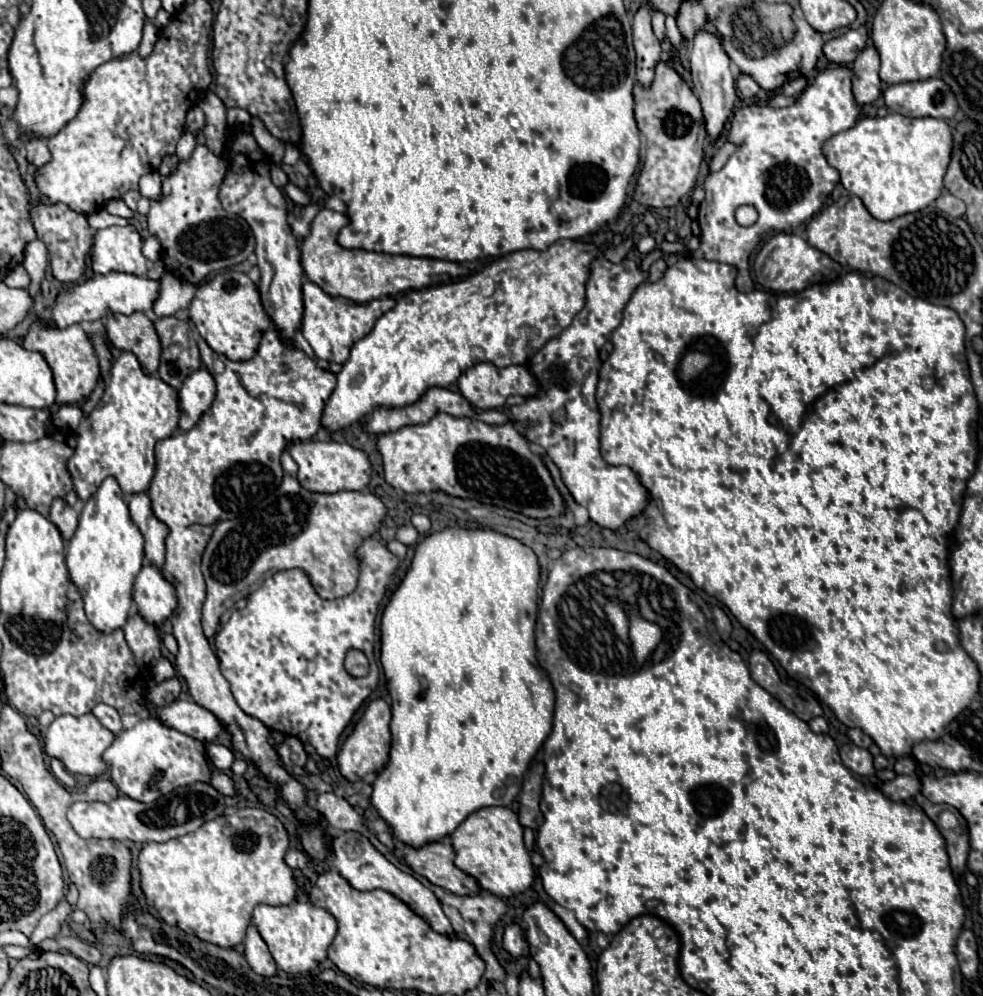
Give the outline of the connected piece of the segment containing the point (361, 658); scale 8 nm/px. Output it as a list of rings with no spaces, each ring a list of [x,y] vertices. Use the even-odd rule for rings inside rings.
[[[350,650],[346,654],[346,662],[344,664],[346,664],[346,670],[352,676],[366,676],[368,674],[368,668],[370,668],[366,654],[360,652],[360,650]]]

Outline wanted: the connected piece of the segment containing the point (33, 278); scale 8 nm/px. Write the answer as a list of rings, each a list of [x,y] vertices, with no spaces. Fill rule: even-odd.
[[[32,240],[28,242],[28,246],[24,248],[24,260],[22,266],[30,276],[30,284],[28,284],[28,292],[30,296],[34,296],[40,290],[40,284],[44,280],[44,272],[46,272],[46,264],[48,264],[48,250],[40,240]]]

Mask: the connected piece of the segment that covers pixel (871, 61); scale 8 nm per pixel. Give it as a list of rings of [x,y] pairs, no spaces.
[[[868,44],[852,64],[852,72],[854,72],[852,92],[854,92],[854,98],[860,106],[872,104],[882,94],[878,68],[880,68],[878,52],[872,44]]]

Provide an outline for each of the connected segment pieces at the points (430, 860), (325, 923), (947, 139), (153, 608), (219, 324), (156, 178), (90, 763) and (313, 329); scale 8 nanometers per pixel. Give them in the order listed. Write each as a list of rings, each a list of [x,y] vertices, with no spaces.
[[[450,838],[426,844],[424,848],[418,848],[418,850],[412,846],[404,846],[396,850],[396,856],[402,858],[416,874],[428,878],[432,884],[452,894],[476,896],[482,892],[476,878],[472,878],[470,874],[464,874],[454,864],[454,848]]]
[[[292,902],[288,906],[268,906],[258,904],[254,908],[252,920],[268,944],[278,968],[288,974],[302,974],[318,968],[318,964],[326,958],[326,950],[336,936],[336,920],[324,908],[318,908],[310,902]]]
[[[888,114],[884,118],[862,118],[850,130],[832,136],[824,144],[828,162],[840,172],[842,186],[862,198],[868,212],[878,220],[894,220],[898,216],[918,212],[932,204],[942,194],[942,180],[952,156],[950,126],[938,118],[906,118],[902,114]]]
[[[146,562],[134,582],[134,602],[150,624],[160,624],[170,618],[176,608],[174,586],[162,576],[162,570]]]
[[[228,270],[200,284],[188,312],[190,322],[198,328],[200,336],[210,344],[210,348],[234,362],[254,358],[262,338],[262,324],[270,322],[268,314],[262,310],[258,286],[244,272],[236,270]]]
[[[152,172],[152,174],[146,174],[144,178],[140,178],[140,188],[138,190],[148,200],[160,198],[160,174]]]
[[[62,714],[48,726],[48,730],[44,734],[44,748],[46,748],[48,756],[60,758],[68,772],[98,778],[108,770],[106,762],[102,760],[102,754],[114,742],[114,738],[116,736],[108,728],[104,728],[94,718],[94,714],[84,714],[84,716],[78,716],[78,718],[70,716],[70,714]]]
[[[306,280],[302,284],[302,294],[304,294],[304,314],[302,314],[304,338],[310,342],[318,360],[338,362],[338,364],[344,364],[348,360],[352,344],[360,338],[364,338],[372,330],[374,322],[384,312],[394,308],[394,304],[396,304],[396,300],[390,296],[384,296],[384,298],[378,298],[378,300],[372,300],[366,304],[358,304],[348,298],[334,298],[334,296],[328,296],[320,286],[316,286],[310,280]]]

